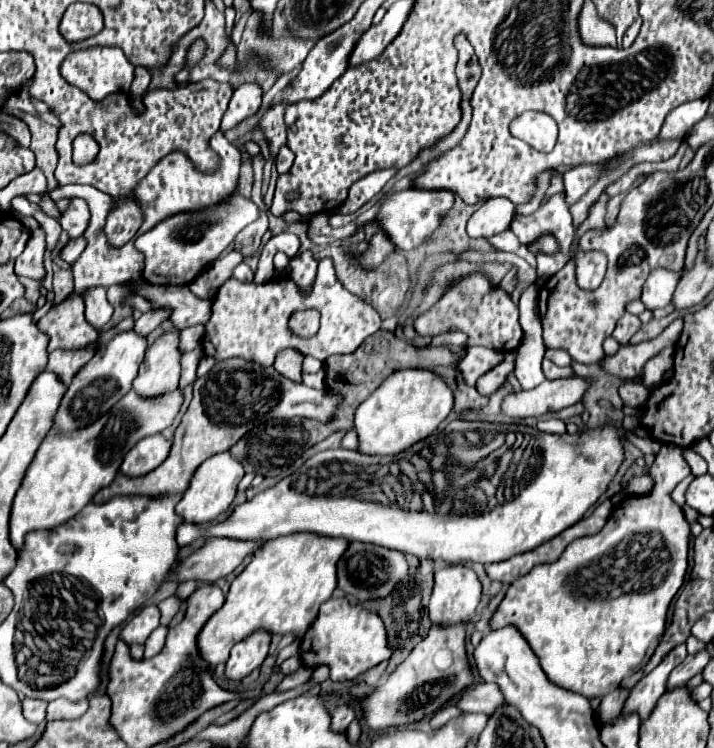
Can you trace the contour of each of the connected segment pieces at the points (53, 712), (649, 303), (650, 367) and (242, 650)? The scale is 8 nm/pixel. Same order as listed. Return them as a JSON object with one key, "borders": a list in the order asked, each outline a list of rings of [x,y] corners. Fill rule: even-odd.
{"borders":[[[[54,699],[48,703],[48,711],[46,711],[46,719],[54,721],[54,719],[76,719],[80,715],[84,715],[84,711],[88,709],[88,699],[80,699],[80,703],[72,703],[68,699]]],[[[654,269],[644,287],[642,287],[642,303],[646,305],[646,309],[654,311],[658,307],[666,307],[672,301],[672,295],[676,291],[676,285],[680,281],[682,271],[668,271],[668,269]]],[[[674,347],[664,348],[655,357],[650,359],[643,367],[643,384],[653,390],[662,383],[663,374],[673,367]]],[[[258,629],[246,639],[242,639],[230,651],[230,659],[226,663],[226,677],[228,679],[244,679],[250,671],[262,665],[268,655],[270,633],[266,629]]]]}

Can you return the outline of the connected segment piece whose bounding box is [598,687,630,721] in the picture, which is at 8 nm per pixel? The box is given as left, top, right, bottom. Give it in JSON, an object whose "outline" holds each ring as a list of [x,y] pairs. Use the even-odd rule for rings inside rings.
{"outline":[[[616,689],[612,693],[608,693],[606,697],[602,697],[600,709],[598,709],[598,717],[600,721],[612,721],[620,711],[622,711],[622,703],[626,701],[626,695],[630,693],[630,689]]]}

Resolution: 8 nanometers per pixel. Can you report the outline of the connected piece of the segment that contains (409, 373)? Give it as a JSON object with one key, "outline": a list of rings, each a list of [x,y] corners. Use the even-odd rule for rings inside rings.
{"outline":[[[428,369],[394,371],[390,377],[384,379],[384,383],[366,401],[358,405],[358,411],[356,411],[356,433],[360,439],[358,451],[366,455],[398,455],[404,449],[412,447],[414,443],[432,435],[436,427],[448,417],[448,413],[452,411],[452,405],[454,405],[452,389],[434,371],[428,371]]]}

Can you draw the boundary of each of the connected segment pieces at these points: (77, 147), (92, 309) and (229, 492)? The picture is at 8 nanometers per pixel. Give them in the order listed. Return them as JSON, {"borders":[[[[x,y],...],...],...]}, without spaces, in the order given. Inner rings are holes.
{"borders":[[[[78,135],[73,141],[72,159],[77,165],[85,165],[92,162],[98,155],[98,143],[92,135]]],[[[106,287],[86,289],[82,299],[84,299],[84,305],[86,305],[86,319],[96,329],[102,329],[102,325],[108,323],[110,317],[112,317],[112,307],[106,301]]],[[[228,451],[206,459],[194,473],[190,487],[184,491],[182,501],[176,505],[176,513],[182,515],[186,523],[202,525],[202,523],[214,521],[218,515],[222,515],[230,507],[230,503],[236,495],[236,487],[242,477],[244,477],[242,463],[238,463],[238,459],[234,459]]]]}

